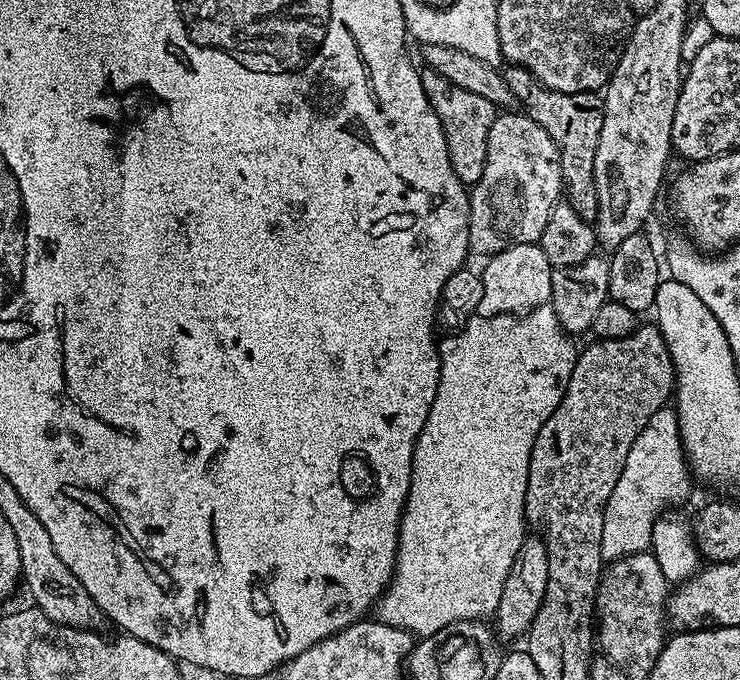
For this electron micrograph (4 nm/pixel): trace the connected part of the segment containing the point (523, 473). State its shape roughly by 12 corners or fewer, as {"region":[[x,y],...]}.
{"region":[[552,307],[439,341],[396,568],[413,637],[495,613],[534,438],[578,348]]}

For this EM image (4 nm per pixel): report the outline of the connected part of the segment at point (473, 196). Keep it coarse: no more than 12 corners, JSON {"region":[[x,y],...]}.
{"region":[[520,110],[490,126],[468,247],[539,244],[564,191],[560,155]]}

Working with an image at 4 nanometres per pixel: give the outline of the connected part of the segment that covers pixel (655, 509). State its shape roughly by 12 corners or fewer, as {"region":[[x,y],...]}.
{"region":[[674,414],[630,446],[608,499],[605,561],[649,551],[694,480]]}

